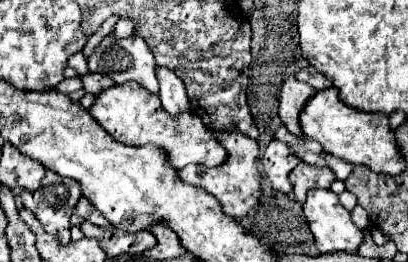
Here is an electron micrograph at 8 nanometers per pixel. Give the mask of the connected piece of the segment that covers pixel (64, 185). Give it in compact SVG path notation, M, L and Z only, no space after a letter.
M47 170L41 188L37 192L23 190L21 198L23 206L35 214L49 234L53 234L65 246L71 242L69 218L81 198L79 182Z

